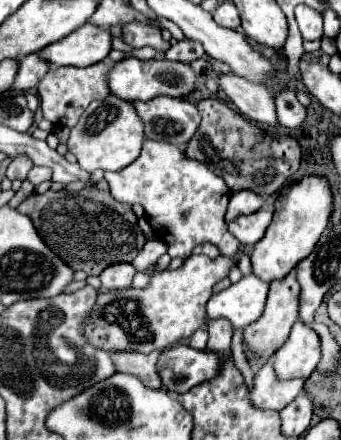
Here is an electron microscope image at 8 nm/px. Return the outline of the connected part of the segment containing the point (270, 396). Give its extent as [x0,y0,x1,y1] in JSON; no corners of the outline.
[251,362,305,410]

